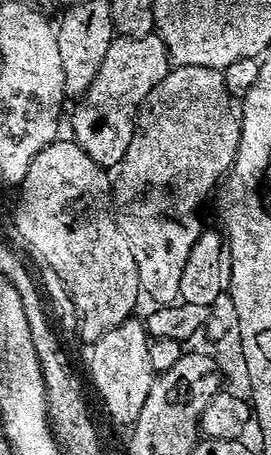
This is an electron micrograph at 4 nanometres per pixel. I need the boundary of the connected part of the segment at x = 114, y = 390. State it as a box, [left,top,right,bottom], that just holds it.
[88,318,154,426]

